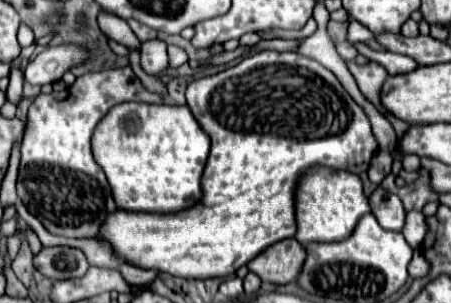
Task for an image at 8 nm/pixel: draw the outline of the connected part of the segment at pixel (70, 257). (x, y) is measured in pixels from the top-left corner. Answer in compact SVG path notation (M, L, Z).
M44 247L36 257L34 265L48 279L74 279L88 271L86 255L76 247Z

